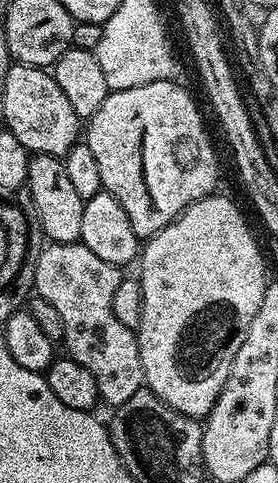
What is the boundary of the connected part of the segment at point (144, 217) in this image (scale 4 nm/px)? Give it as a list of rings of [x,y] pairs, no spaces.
[[[177,80],[157,81],[156,83],[144,83],[140,87],[128,87],[127,89],[116,89],[110,92],[100,103],[100,111],[92,115],[84,125],[84,143],[88,151],[92,151],[93,157],[96,158],[96,167],[100,171],[100,183],[103,190],[110,193],[124,207],[124,215],[128,215],[128,223],[132,223],[132,231],[140,239],[149,239],[155,237],[168,223],[173,221],[185,211],[194,201],[199,201],[205,197],[211,196],[218,185],[218,157],[214,154],[214,145],[210,142],[210,137],[206,134],[206,125],[202,122],[202,113],[198,110],[196,102],[190,98],[190,93],[186,89],[181,89],[177,85]]]

